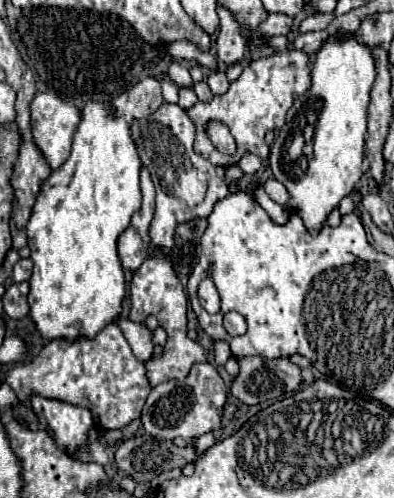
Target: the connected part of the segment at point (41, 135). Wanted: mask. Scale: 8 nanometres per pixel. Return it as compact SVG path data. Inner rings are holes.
M49 92L35 94L35 98L31 102L31 134L33 134L33 144L41 150L41 154L47 160L47 164L51 166L51 170L59 168L69 158L73 134L77 130L79 120L81 120L81 114L79 114L79 110L73 104L61 100L55 94L49 94Z

